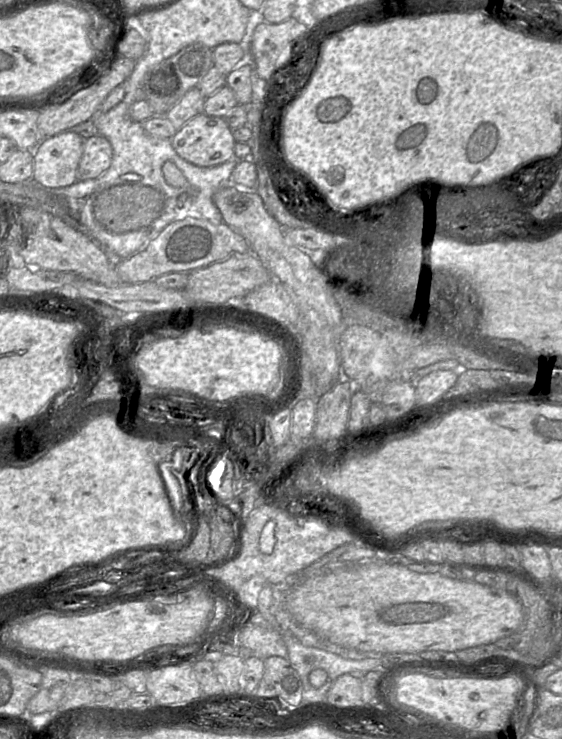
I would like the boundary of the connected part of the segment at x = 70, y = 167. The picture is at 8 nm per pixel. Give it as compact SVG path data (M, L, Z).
M71 130L42 139L33 151L33 182L45 188L74 184L85 140Z

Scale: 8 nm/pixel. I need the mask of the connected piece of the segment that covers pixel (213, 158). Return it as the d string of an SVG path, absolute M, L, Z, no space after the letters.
M200 113L170 140L178 155L196 166L216 166L234 158L236 141L223 117Z

